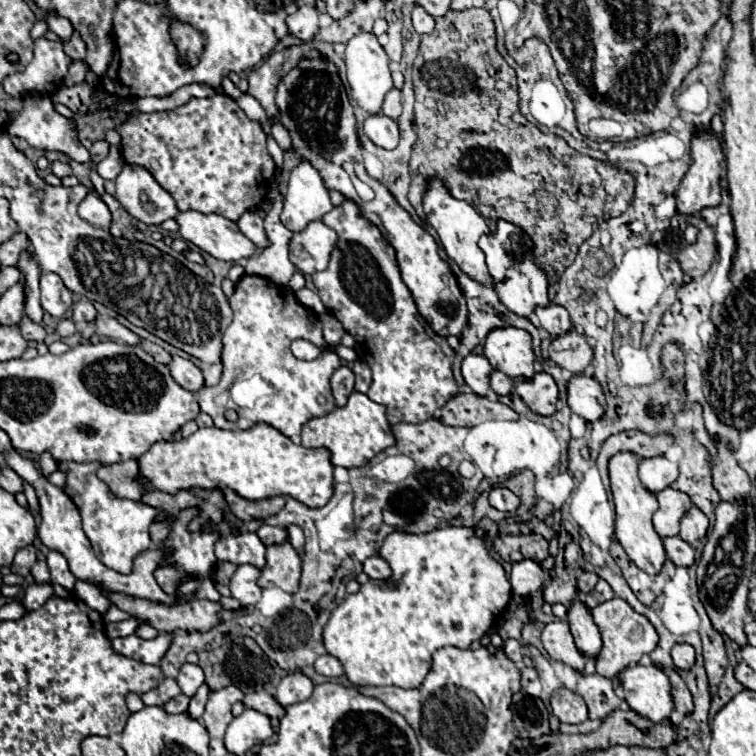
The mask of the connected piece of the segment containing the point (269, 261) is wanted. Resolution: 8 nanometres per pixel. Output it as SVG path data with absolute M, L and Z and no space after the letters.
M272 183L268 197L274 199L272 209L264 219L264 227L270 239L270 247L264 249L254 259L244 259L240 265L246 269L248 275L260 275L264 279L272 279L276 285L286 285L294 275L296 267L290 261L290 239L292 233L282 225L280 211L282 211L282 195L276 183Z

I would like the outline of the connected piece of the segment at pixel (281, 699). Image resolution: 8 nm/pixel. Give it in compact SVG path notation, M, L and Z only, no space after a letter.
M290 673L286 675L280 685L278 685L278 691L274 693L276 701L282 705L282 707L288 707L288 705L294 705L294 703L300 703L300 701L306 701L310 695L312 695L312 681L302 675L302 673Z

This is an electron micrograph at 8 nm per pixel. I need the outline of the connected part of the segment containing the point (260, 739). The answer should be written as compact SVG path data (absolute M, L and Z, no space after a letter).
M246 709L240 717L228 725L224 745L232 755L244 755L250 747L262 745L272 737L272 725L268 715L254 709Z

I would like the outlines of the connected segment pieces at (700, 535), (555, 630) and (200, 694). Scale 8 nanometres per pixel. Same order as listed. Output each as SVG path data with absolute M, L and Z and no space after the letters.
M690 507L680 523L680 539L684 539L686 543L694 543L706 537L706 529L708 529L706 515L698 507Z
M554 621L548 623L542 631L542 643L544 649L552 659L564 661L566 665L574 667L576 671L584 671L584 665L590 661L574 643L570 627L566 621Z
M204 683L198 691L196 691L196 695L190 699L190 705L188 705L188 715L192 717L192 719L200 719L202 717L202 713L204 713L204 707L206 707L206 701L208 701L208 695L210 695L210 689L208 689L208 685Z

